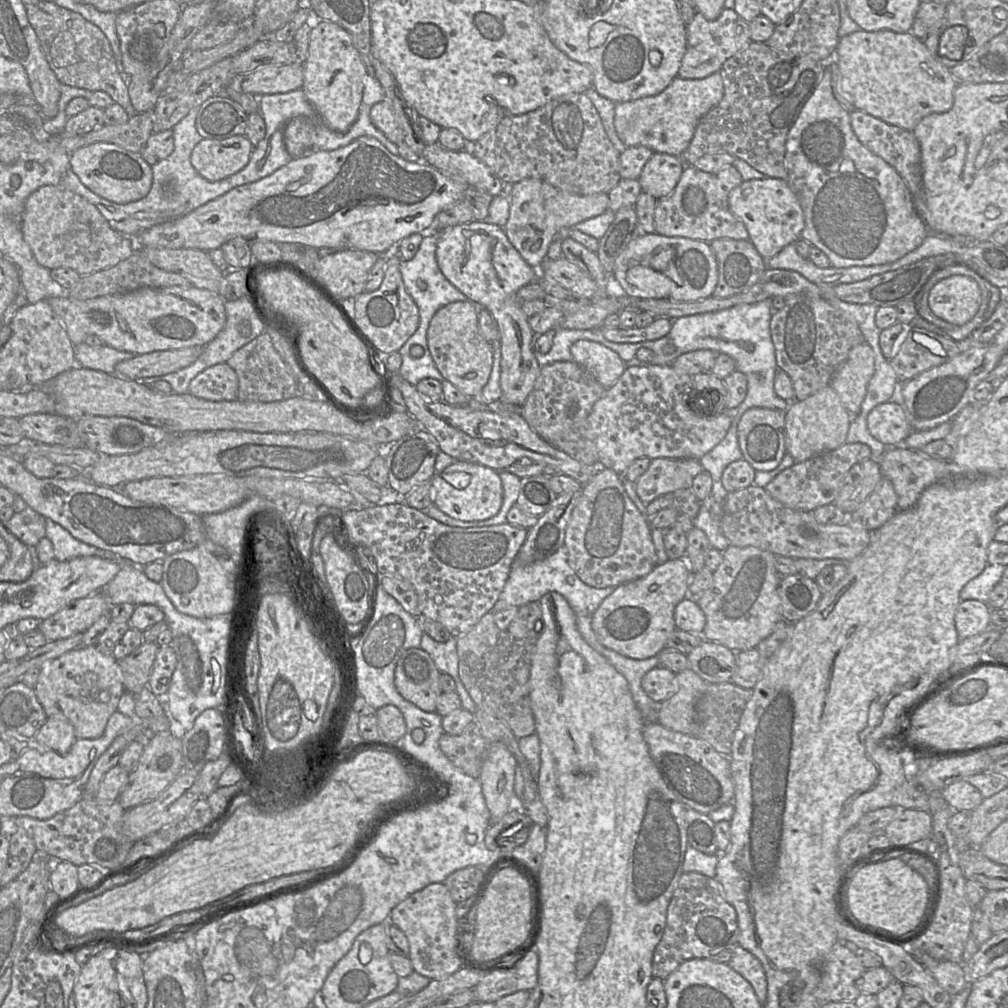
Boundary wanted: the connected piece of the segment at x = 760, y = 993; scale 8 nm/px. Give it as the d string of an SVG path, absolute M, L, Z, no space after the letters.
M738 945L727 964L751 984L763 1006L767 999L767 979L761 962Z

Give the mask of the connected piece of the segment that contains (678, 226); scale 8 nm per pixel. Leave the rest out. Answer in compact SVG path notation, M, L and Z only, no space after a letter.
M686 165L673 192L657 200L654 213L655 232L668 237L685 237L710 243L716 239L748 240L749 233L743 221L729 209L728 195L743 182L741 174L732 165L717 173L701 171Z

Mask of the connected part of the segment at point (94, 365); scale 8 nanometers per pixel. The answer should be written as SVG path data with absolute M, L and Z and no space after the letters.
M86 343L74 346L74 354L83 368L99 370L108 374L115 373L117 363L135 356L131 352L120 351L106 344L90 346Z

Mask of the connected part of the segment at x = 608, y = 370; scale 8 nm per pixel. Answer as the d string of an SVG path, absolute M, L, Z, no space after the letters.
M578 340L570 347L573 361L589 371L594 378L608 389L625 371L625 362L620 356L601 343Z

